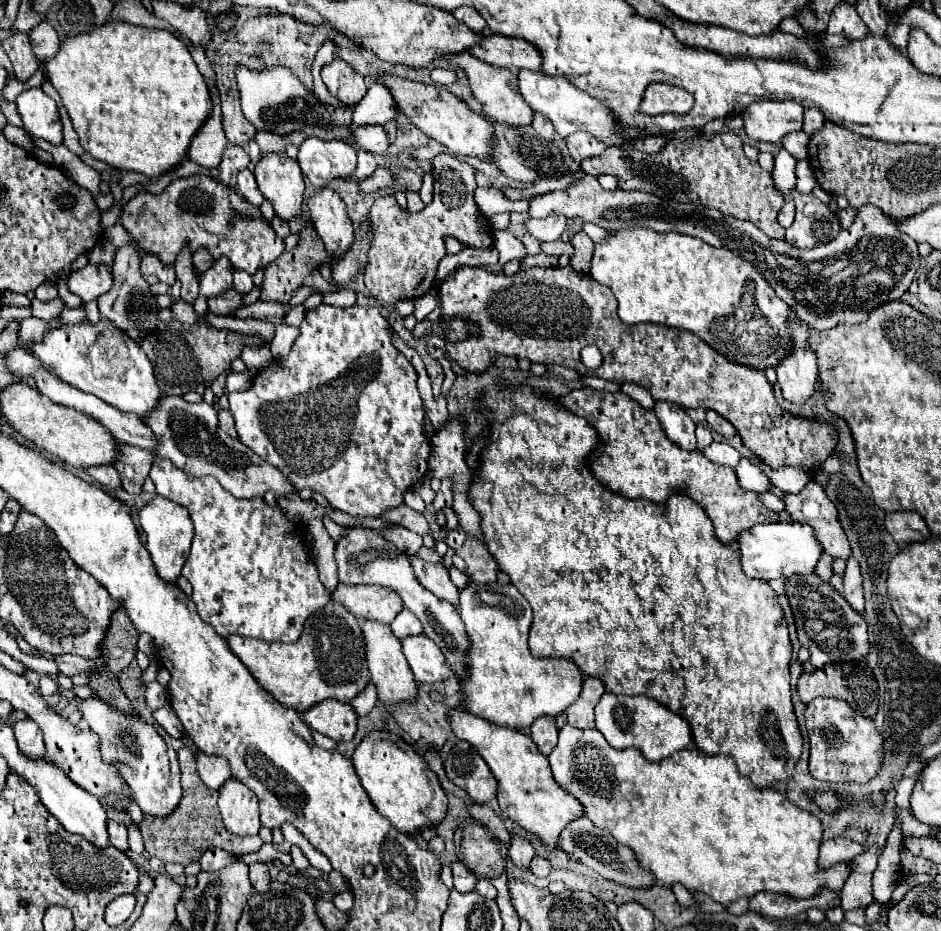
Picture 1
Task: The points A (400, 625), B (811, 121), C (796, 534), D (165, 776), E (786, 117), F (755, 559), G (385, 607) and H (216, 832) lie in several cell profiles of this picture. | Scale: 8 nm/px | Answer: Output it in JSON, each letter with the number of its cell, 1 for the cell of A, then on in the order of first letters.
{"A":1,"B":2,"C":3,"D":4,"E":5,"F":3,"G":6,"H":7}

